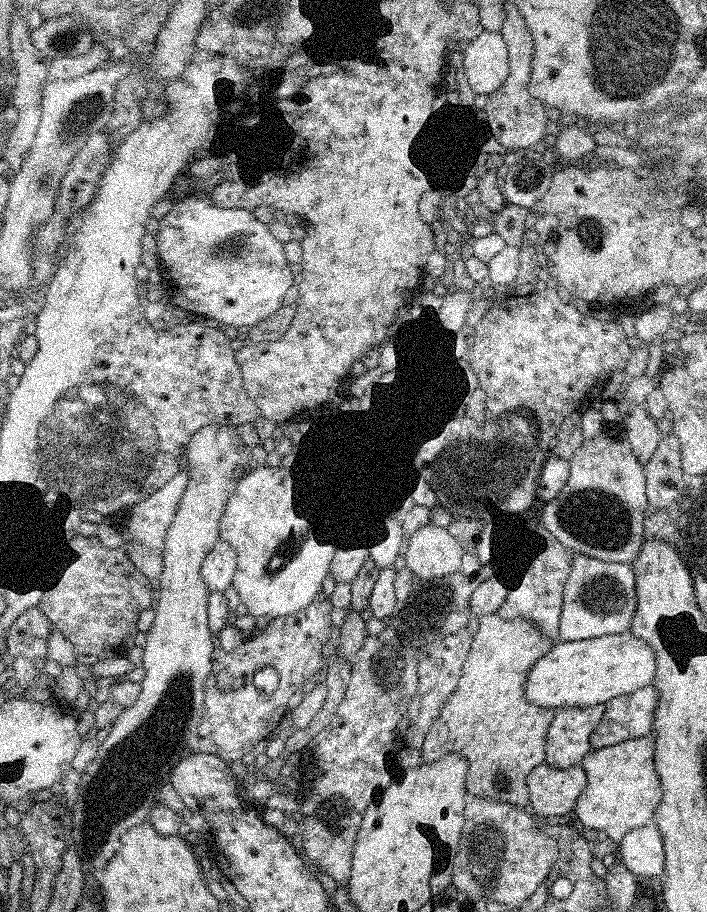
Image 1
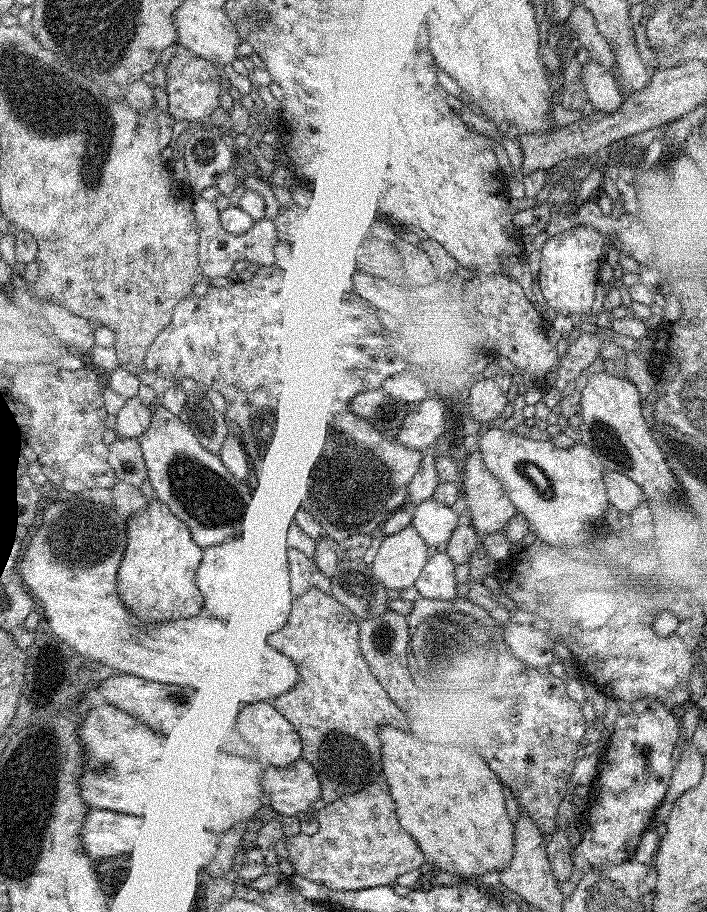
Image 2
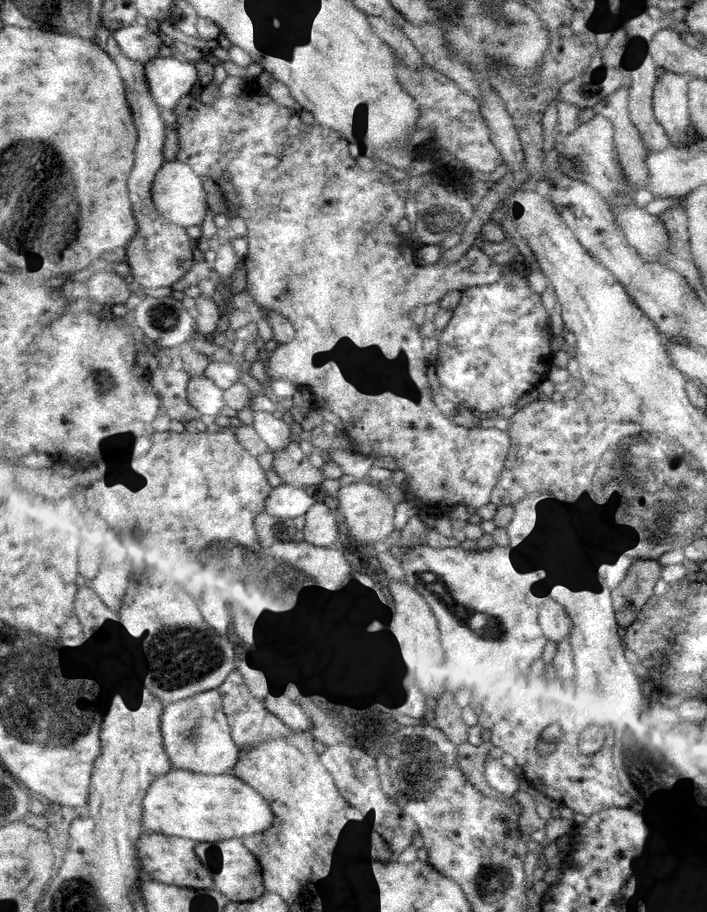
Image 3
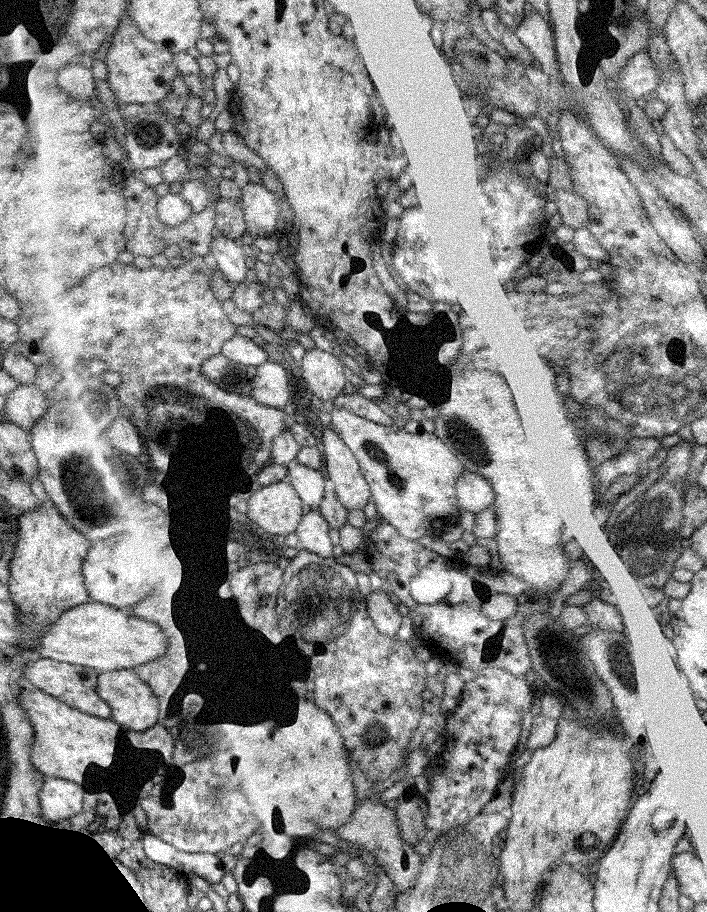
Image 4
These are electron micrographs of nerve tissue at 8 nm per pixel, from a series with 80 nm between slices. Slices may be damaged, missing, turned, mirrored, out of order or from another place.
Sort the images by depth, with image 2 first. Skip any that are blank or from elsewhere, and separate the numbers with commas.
2, 4, 3, 1

